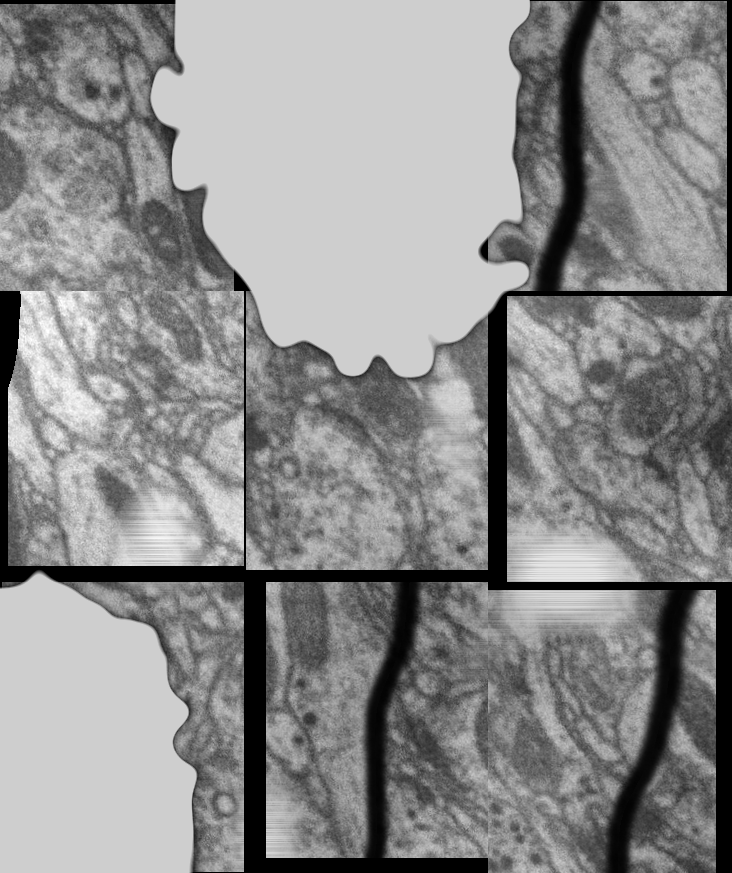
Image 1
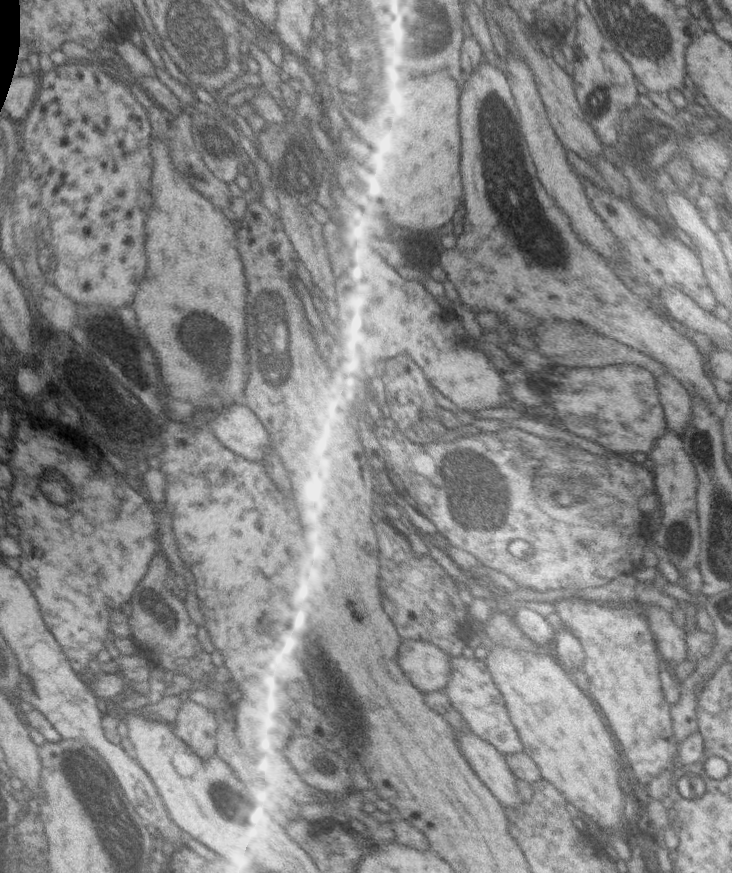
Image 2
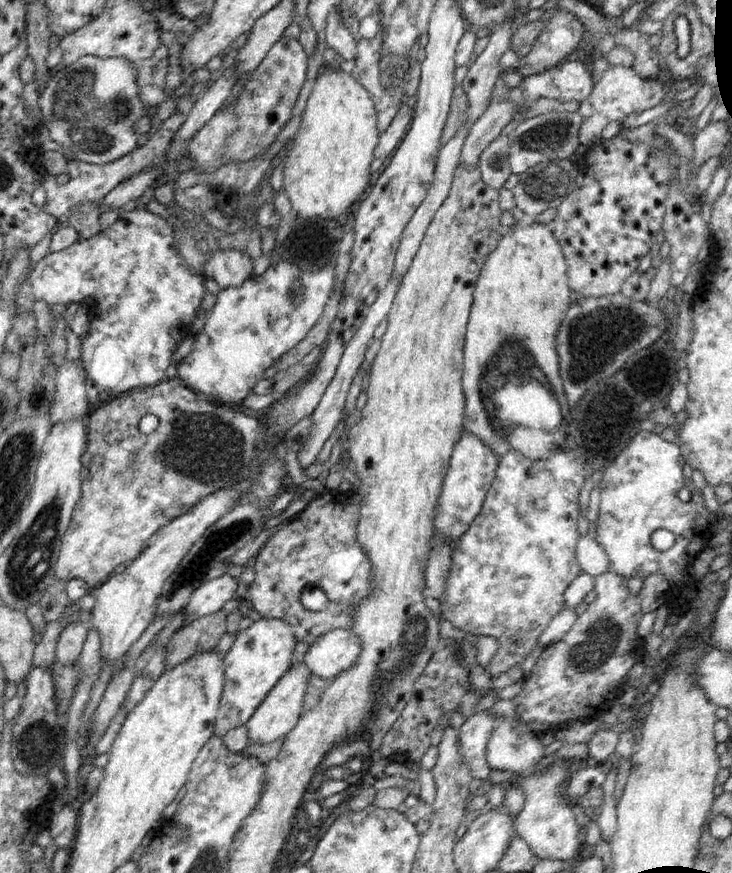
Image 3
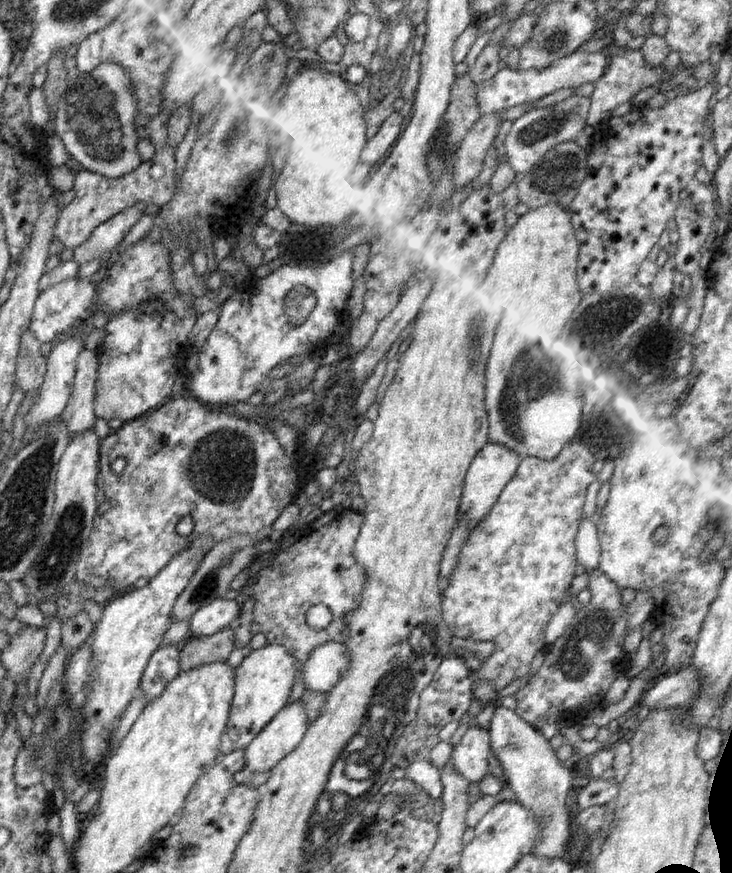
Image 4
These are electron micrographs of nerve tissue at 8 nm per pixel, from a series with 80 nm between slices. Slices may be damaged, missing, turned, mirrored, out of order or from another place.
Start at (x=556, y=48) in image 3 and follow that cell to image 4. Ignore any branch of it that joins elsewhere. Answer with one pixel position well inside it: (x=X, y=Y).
(x=560, y=30)

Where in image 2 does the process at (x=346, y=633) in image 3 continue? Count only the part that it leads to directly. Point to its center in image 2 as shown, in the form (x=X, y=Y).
(x=425, y=664)

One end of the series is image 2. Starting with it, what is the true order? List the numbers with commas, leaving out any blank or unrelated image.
2, 1, 4, 3

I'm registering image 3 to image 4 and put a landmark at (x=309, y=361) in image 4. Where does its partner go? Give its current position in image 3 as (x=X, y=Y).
(x=302, y=354)

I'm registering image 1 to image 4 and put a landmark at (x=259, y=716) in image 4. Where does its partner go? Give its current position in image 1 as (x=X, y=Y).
(x=701, y=124)

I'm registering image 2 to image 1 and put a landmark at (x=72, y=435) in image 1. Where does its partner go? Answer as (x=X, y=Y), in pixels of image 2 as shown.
(x=56, y=721)

